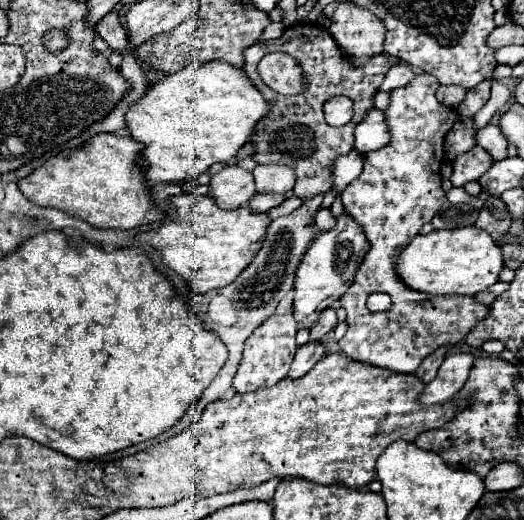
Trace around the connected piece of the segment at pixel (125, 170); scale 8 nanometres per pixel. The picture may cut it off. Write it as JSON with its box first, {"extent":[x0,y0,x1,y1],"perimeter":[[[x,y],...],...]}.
{"extent":[17,133,161,229],"perimeter":[[[99,133],[99,135],[91,137],[91,141],[85,143],[77,151],[67,153],[67,155],[55,155],[55,157],[47,159],[41,167],[37,167],[37,171],[19,179],[17,185],[19,185],[19,191],[35,205],[65,211],[67,215],[79,217],[93,227],[133,229],[133,227],[147,225],[147,223],[161,219],[161,213],[155,209],[153,201],[149,199],[149,189],[145,185],[145,167],[141,165],[139,153],[141,153],[141,143],[133,141],[129,135],[117,137],[113,133]]]}

